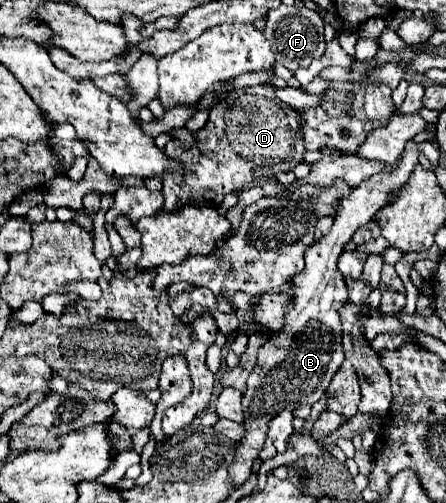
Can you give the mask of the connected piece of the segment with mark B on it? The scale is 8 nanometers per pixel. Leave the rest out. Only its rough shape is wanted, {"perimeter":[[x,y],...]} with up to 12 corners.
{"perimeter":[[400,164],[340,200],[306,250],[278,336],[260,346],[242,398],[242,486],[282,410],[312,406],[344,362],[342,246],[418,164]]}

